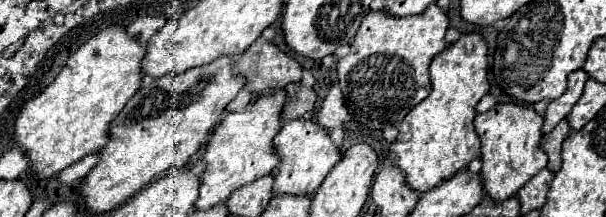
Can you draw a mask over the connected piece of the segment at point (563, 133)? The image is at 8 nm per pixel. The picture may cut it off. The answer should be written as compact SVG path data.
M563 119L559 121L559 125L547 133L543 139L541 139L541 149L547 153L549 157L549 163L547 163L547 169L557 173L561 169L561 143L565 141L565 137L569 135L569 123Z

